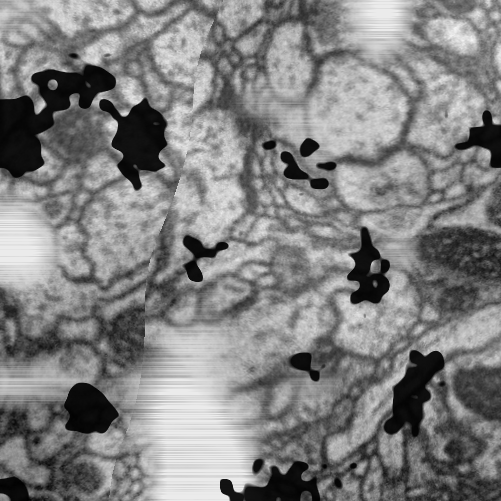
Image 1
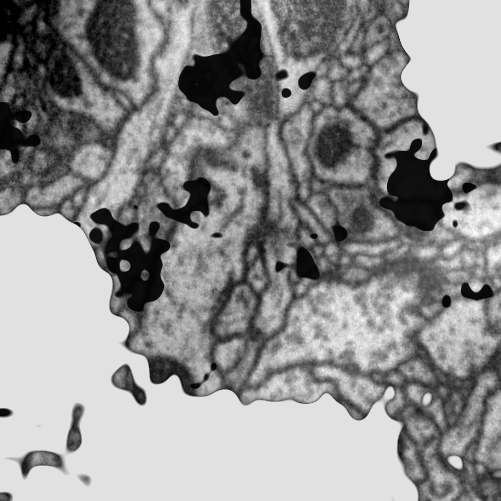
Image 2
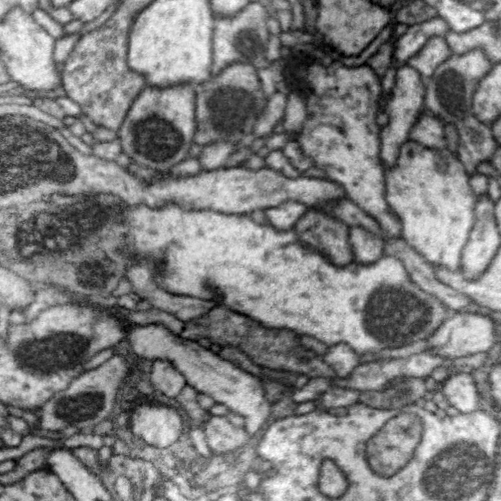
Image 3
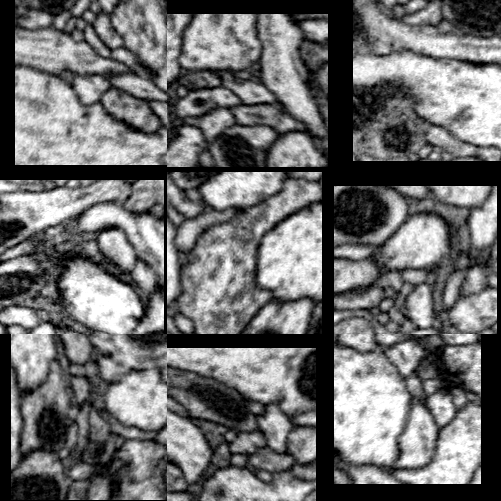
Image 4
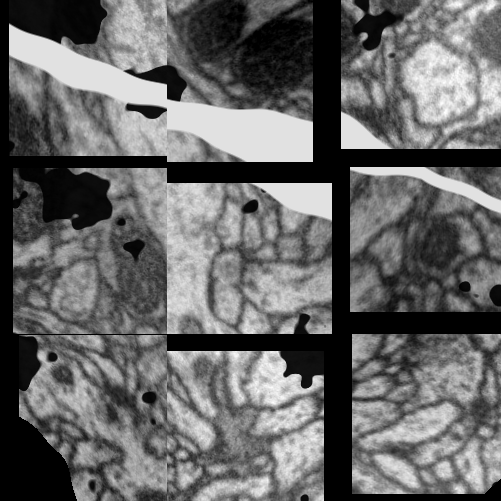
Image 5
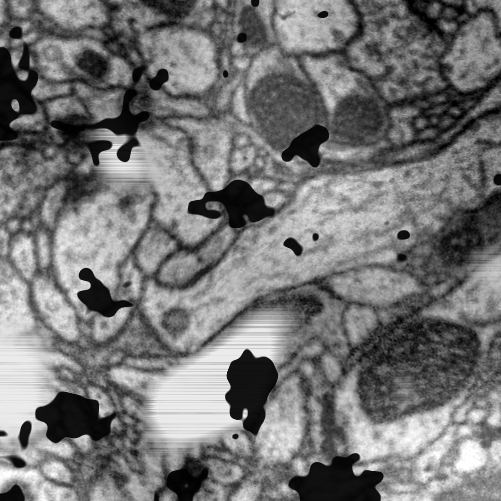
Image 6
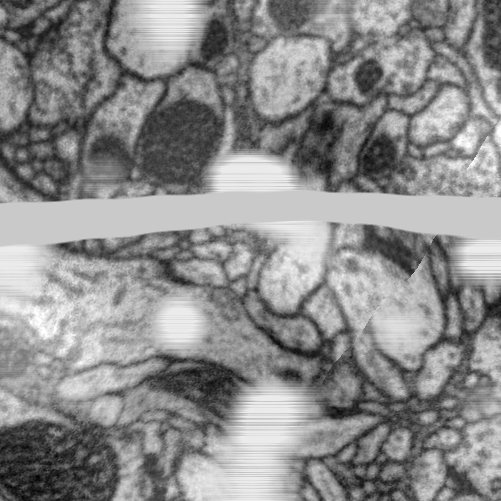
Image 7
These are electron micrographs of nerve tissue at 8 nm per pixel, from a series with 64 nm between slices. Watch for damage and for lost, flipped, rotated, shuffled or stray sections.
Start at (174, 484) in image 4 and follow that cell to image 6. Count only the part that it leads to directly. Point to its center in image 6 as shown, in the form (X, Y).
(298, 467)

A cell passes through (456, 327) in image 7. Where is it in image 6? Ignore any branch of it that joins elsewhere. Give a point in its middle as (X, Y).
(43, 241)

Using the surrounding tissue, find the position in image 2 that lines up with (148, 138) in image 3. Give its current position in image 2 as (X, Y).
(334, 137)

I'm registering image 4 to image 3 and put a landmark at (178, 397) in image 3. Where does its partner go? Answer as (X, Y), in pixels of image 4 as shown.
(130, 280)

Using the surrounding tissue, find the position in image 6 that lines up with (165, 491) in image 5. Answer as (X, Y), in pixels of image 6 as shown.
(113, 469)

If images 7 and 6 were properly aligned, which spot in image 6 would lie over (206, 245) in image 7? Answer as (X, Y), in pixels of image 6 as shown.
(268, 178)

